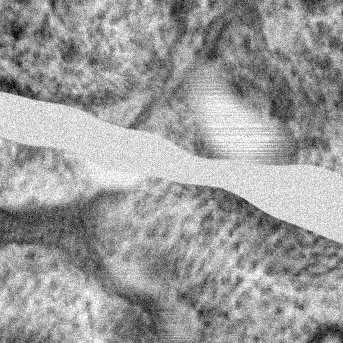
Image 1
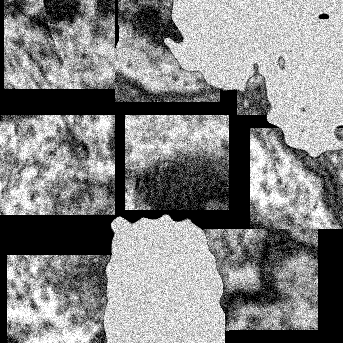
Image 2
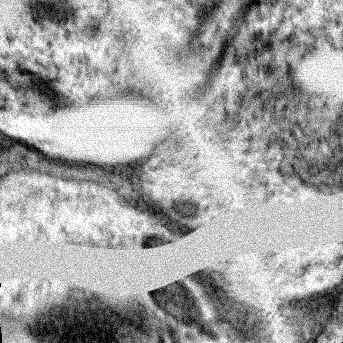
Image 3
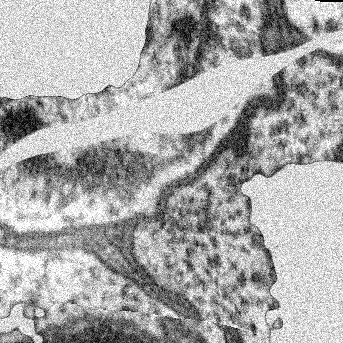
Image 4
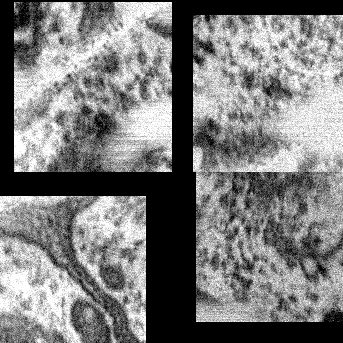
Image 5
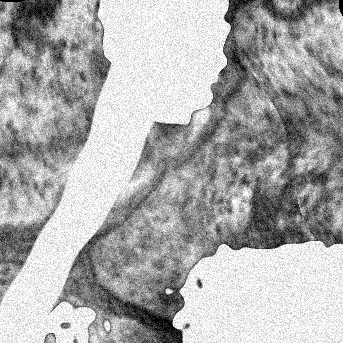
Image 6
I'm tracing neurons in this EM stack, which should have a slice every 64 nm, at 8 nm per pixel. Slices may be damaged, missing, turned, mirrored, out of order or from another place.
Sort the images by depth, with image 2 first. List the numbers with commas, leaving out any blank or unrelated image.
2, 4, 3, 5, 1, 6

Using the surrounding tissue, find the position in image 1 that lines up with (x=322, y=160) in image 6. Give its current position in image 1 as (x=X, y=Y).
(x=312, y=123)

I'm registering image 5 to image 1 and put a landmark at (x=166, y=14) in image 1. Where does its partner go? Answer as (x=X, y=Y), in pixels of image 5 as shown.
(x=341, y=57)

